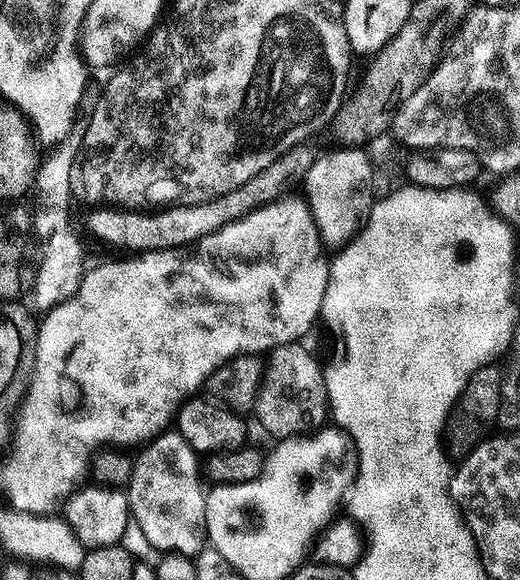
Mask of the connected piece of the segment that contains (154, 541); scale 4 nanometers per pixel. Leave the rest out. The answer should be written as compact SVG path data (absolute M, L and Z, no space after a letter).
M169 429L162 435L156 436L150 442L143 444L135 456L133 479L126 488L128 506L131 518L140 526L144 539L152 547L157 547L160 553L199 553L209 546L208 522L206 521L205 480L202 478L202 463L198 460L198 452L182 437L180 432Z

